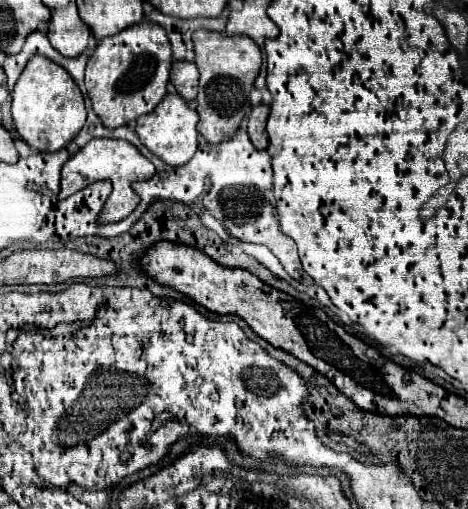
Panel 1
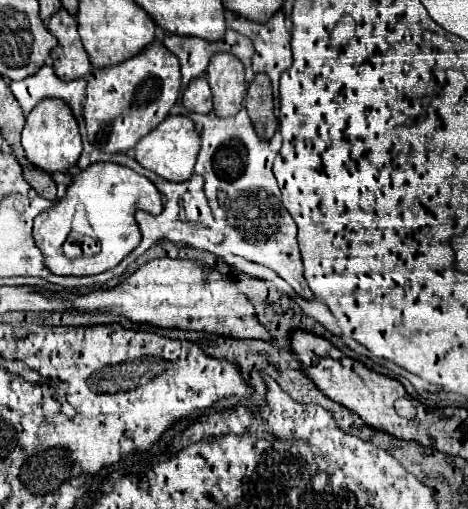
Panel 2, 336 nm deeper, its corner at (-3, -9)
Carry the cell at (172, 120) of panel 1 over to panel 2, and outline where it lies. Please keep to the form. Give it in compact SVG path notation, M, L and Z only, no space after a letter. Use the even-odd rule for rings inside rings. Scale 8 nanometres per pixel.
M170 115L166 117L152 133L142 137L136 145L136 161L148 171L168 179L168 181L186 181L192 175L196 155L200 149L200 135L186 115Z

